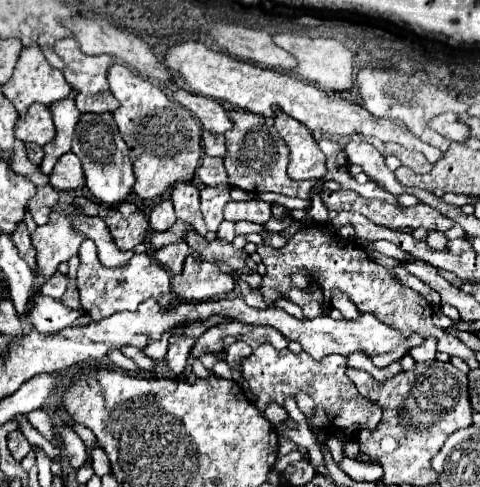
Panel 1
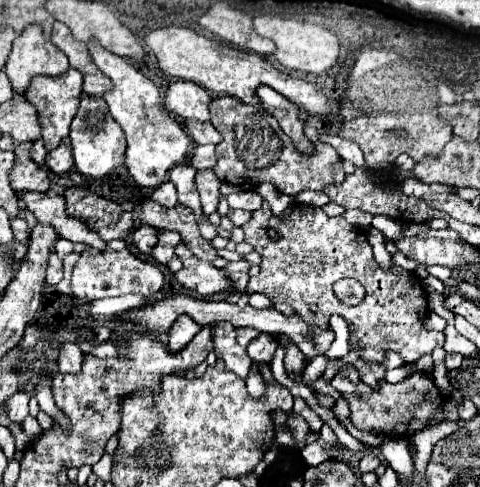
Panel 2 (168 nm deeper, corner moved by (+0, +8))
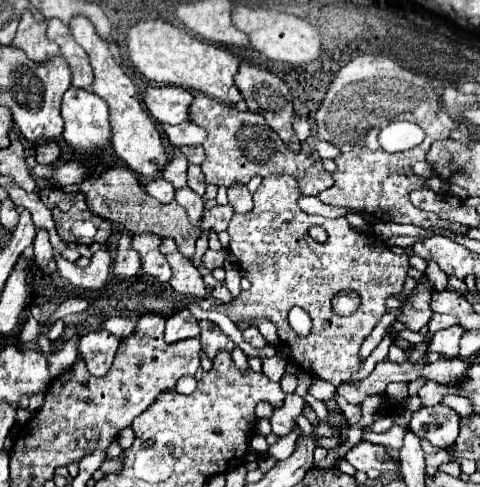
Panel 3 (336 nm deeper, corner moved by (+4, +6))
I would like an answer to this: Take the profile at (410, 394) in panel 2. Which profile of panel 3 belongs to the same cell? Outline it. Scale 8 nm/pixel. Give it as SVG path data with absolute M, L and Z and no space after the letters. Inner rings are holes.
M336 394L336 398L334 398L334 400L338 402L340 410L344 412L344 416L346 416L346 420L348 420L348 424L354 424L354 422L358 422L358 420L360 420L360 406L354 406L354 404L346 402L340 394Z

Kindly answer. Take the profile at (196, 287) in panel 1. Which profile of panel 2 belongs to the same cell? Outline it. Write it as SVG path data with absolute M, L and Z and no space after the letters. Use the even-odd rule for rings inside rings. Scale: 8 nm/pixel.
M184 244L176 246L176 256L184 264L182 270L176 272L176 280L186 290L196 292L198 296L210 296L232 288L232 280L222 268L216 268L212 262L192 256L192 252Z

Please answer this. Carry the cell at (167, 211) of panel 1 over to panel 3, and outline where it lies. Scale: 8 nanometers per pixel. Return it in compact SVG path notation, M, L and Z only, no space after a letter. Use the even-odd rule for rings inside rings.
M164 178L148 180L148 182L144 184L144 188L146 188L146 192L148 192L152 198L156 198L156 200L162 202L162 204L168 204L168 202L174 200L174 186L170 186Z

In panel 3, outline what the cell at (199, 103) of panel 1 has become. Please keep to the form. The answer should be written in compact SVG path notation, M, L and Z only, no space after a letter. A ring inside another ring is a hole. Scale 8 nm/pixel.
M146 86L142 92L142 100L158 122L180 124L188 120L192 94L184 88L174 86Z

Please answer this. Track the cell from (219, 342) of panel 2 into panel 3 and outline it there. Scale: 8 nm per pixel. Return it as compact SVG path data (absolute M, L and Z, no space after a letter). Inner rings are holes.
M200 320L198 324L200 324L200 330L202 330L202 332L200 332L202 350L208 354L208 358L214 358L220 348L232 352L234 342L232 342L216 324L212 324L212 322L208 322L208 320Z

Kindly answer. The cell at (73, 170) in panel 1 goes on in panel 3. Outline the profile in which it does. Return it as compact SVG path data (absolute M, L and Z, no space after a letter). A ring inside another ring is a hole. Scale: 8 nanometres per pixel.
M44 142L44 144L36 146L34 156L36 156L38 164L54 164L60 158L60 148L56 142Z

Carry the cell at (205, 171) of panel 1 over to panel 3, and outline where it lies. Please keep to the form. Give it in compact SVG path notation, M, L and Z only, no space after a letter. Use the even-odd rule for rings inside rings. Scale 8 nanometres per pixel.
M182 146L180 148L190 164L202 164L204 162L204 148L202 146Z

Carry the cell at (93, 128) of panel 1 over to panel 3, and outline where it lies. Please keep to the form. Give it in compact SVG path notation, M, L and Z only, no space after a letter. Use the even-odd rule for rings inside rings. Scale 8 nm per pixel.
M70 86L62 96L64 140L82 152L102 150L110 144L106 102L84 88Z

